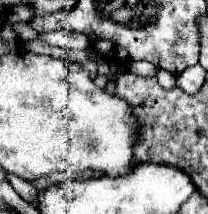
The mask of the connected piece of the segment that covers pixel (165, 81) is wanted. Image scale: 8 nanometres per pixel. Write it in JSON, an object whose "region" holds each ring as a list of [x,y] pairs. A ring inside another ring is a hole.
{"region":[[[159,69],[156,78],[157,78],[157,81],[160,84],[160,86],[166,91],[169,91],[176,86],[175,75],[169,73],[168,71]]]}

